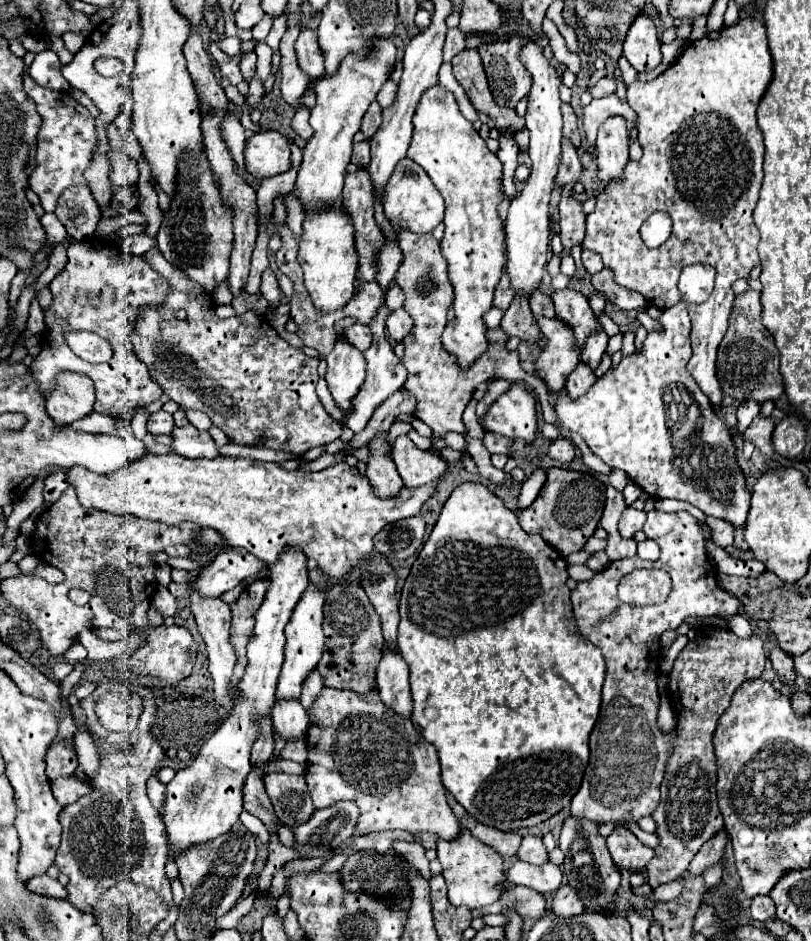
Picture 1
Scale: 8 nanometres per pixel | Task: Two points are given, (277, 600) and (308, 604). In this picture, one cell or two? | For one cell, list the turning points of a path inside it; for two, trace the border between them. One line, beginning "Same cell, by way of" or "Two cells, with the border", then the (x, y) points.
Two cells, with the border (278, 681), (284, 662), (285, 626), (287, 626), (288, 621), (291, 619), (299, 598), (312, 580)

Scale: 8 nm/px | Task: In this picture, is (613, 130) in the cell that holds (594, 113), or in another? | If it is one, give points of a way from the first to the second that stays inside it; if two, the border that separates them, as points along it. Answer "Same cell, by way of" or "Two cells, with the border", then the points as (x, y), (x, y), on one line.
Two cells, with the border (595, 145), (598, 129), (608, 119), (611, 119), (615, 116), (622, 116), (626, 119), (628, 137), (630, 138), (630, 141)

